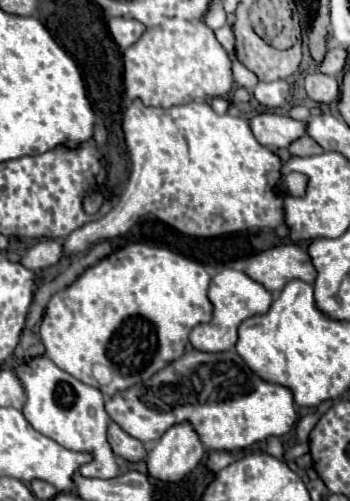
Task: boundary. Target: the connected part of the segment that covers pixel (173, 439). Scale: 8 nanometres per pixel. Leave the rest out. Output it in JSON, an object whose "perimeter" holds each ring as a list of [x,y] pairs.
{"perimeter":[[[190,423],[174,425],[150,447],[148,475],[164,485],[184,481],[200,463],[204,447]]]}

